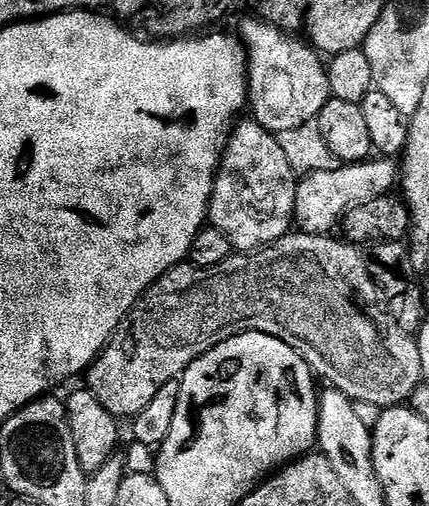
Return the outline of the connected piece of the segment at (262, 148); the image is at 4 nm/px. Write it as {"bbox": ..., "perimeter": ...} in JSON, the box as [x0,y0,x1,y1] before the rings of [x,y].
{"bbox":[208,121,300,252],"perimeter":[[[256,121],[241,122],[224,142],[208,222],[228,239],[231,251],[253,252],[291,233],[300,178],[288,164],[288,156],[284,156],[275,135]]]}

